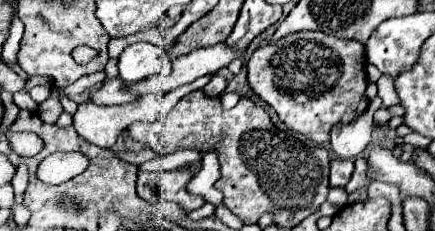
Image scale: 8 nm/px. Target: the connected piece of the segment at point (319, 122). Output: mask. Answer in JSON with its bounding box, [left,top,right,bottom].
[247,31,369,145]

